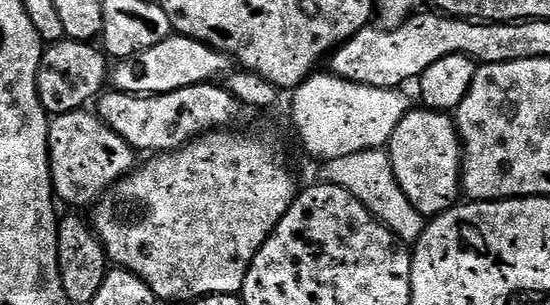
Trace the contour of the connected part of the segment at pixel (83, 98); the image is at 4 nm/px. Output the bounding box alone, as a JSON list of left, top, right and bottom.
[37,40,107,116]

